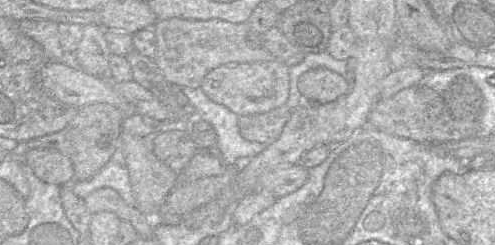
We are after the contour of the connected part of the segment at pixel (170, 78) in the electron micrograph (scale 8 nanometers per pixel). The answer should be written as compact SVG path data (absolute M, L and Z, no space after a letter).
M170 18L157 21L152 30L156 37L156 54L153 60L167 82L180 87L199 88L204 76L221 65L274 59L265 48L251 48L247 45L246 36L249 31L247 22Z

